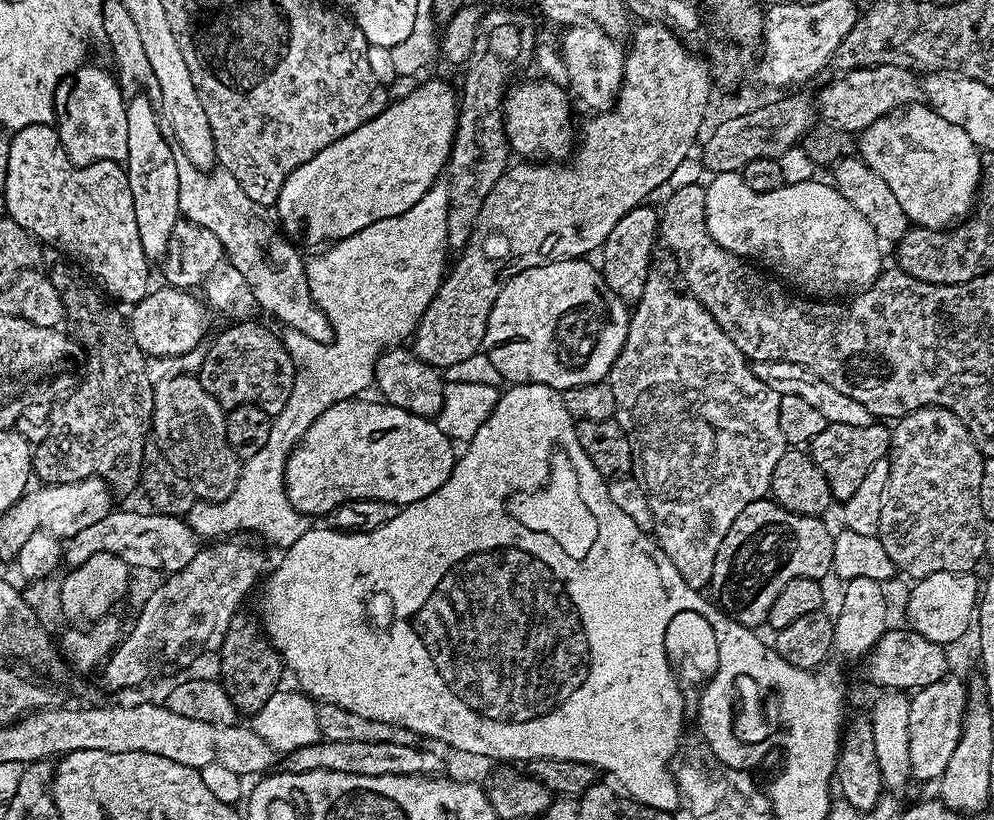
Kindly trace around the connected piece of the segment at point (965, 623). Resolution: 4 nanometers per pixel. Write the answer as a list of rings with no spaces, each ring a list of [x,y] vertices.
[[[939,572],[915,581],[908,592],[907,627],[935,644],[946,645],[962,637],[978,612],[978,580],[976,584],[974,577],[972,572]]]

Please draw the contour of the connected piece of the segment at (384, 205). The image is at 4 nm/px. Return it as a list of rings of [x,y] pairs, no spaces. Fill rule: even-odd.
[[[428,80],[409,96],[393,99],[378,118],[358,126],[358,130],[346,134],[346,138],[338,138],[338,142],[314,154],[310,162],[298,166],[298,170],[285,178],[274,205],[274,211],[280,215],[279,227],[293,241],[305,240],[308,244],[324,246],[350,238],[382,218],[394,218],[410,210],[410,206],[422,199],[445,171],[448,155],[452,152],[452,140],[456,136],[457,115],[457,93],[452,93],[451,86],[440,80]]]

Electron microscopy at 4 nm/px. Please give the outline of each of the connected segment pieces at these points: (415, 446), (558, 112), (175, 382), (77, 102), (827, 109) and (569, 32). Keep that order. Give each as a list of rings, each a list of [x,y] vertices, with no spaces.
[[[368,398],[343,400],[330,406],[306,430],[300,443],[292,449],[284,465],[284,493],[294,510],[309,518],[323,512],[335,513],[336,507],[347,500],[381,500],[387,504],[403,506],[413,504],[438,490],[450,478],[458,459],[453,441],[442,434],[431,419],[408,413],[385,402],[375,404]]]
[[[535,79],[509,87],[504,97],[504,131],[508,134],[511,151],[520,155],[517,157],[547,158],[552,162],[560,162],[574,148],[574,128],[572,132],[568,125],[572,120],[572,108],[568,105],[570,96],[565,89],[549,80]]]
[[[192,376],[155,381],[150,436],[178,475],[188,481],[193,497],[204,502],[225,500],[240,476],[241,461],[226,442],[225,409]]]
[[[88,62],[77,68],[71,77],[72,89],[68,92],[64,113],[61,116],[59,113],[58,131],[66,154],[77,166],[103,160],[124,162],[128,159],[126,96],[117,77],[111,71],[109,72],[104,68],[95,68],[91,62]]]
[[[889,62],[877,64],[875,68],[857,68],[841,75],[840,84],[828,84],[820,93],[815,93],[814,107],[819,119],[843,132],[859,134],[884,116],[919,101],[921,81],[911,72],[913,69],[908,68],[899,68],[896,62]]]
[[[576,22],[565,27],[563,32],[564,37],[558,48],[570,74],[568,88],[571,95],[575,99],[577,96],[586,107],[592,108],[588,110],[611,109],[620,91],[620,81],[624,79],[625,49],[619,48],[620,44],[615,39],[593,23]]]

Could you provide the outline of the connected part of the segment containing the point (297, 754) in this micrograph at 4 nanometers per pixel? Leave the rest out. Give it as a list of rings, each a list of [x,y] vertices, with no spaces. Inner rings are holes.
[[[321,739],[316,744],[302,746],[287,753],[282,760],[285,772],[337,772],[338,774],[358,774],[359,776],[431,776],[443,773],[444,760],[436,752],[420,750],[420,747],[394,742],[334,742]]]

